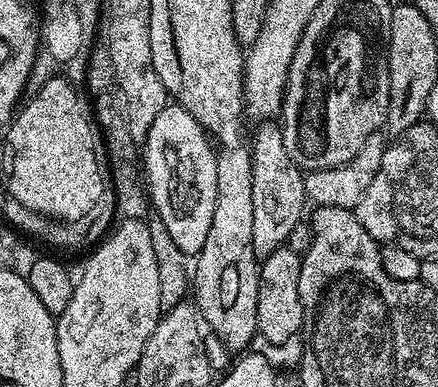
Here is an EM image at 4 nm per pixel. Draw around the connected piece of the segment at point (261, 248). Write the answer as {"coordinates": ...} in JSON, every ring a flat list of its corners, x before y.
{"coordinates":[[265,120,256,134,251,134,252,174,254,175,254,255,258,259,269,257,274,251,285,248,294,227,302,224,300,217,308,201,304,186,305,170,293,163,284,146,283,128,275,120]]}

